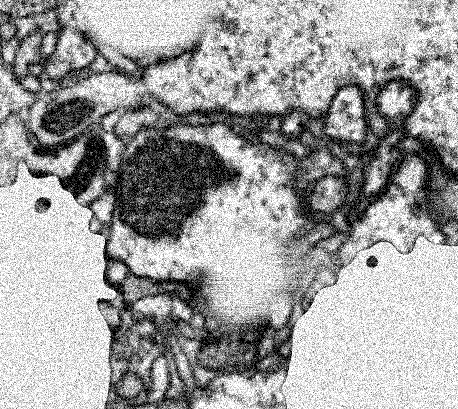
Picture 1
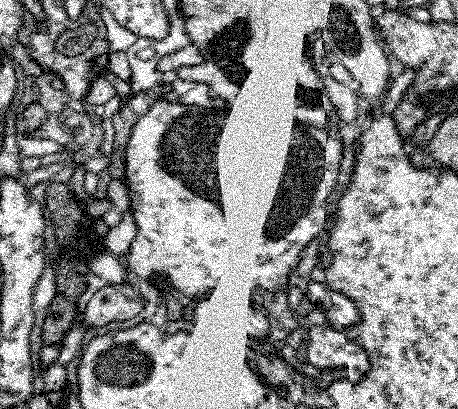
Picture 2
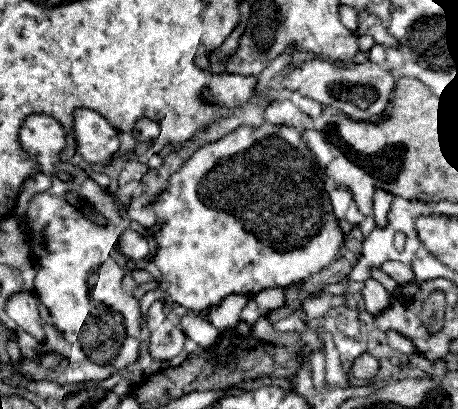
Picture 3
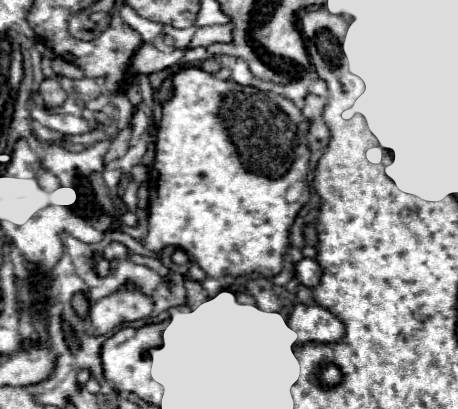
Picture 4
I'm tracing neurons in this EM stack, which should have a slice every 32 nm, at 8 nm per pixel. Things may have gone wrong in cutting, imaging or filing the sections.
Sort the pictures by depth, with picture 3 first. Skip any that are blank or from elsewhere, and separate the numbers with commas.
3, 2, 1, 4

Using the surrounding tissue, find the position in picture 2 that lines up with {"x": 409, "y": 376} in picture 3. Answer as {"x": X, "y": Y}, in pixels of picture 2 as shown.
{"x": 19, "y": 80}

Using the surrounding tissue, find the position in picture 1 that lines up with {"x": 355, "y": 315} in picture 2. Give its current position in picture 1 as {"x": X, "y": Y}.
{"x": 352, "y": 89}

